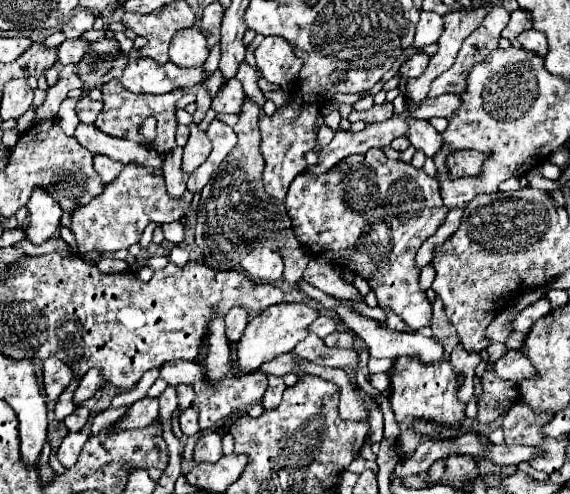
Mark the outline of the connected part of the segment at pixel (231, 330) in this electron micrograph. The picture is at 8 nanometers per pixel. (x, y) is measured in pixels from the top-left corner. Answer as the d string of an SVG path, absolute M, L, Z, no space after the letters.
M233 307L225 315L225 327L227 327L227 341L235 343L241 339L245 325L249 323L249 313L243 307Z

